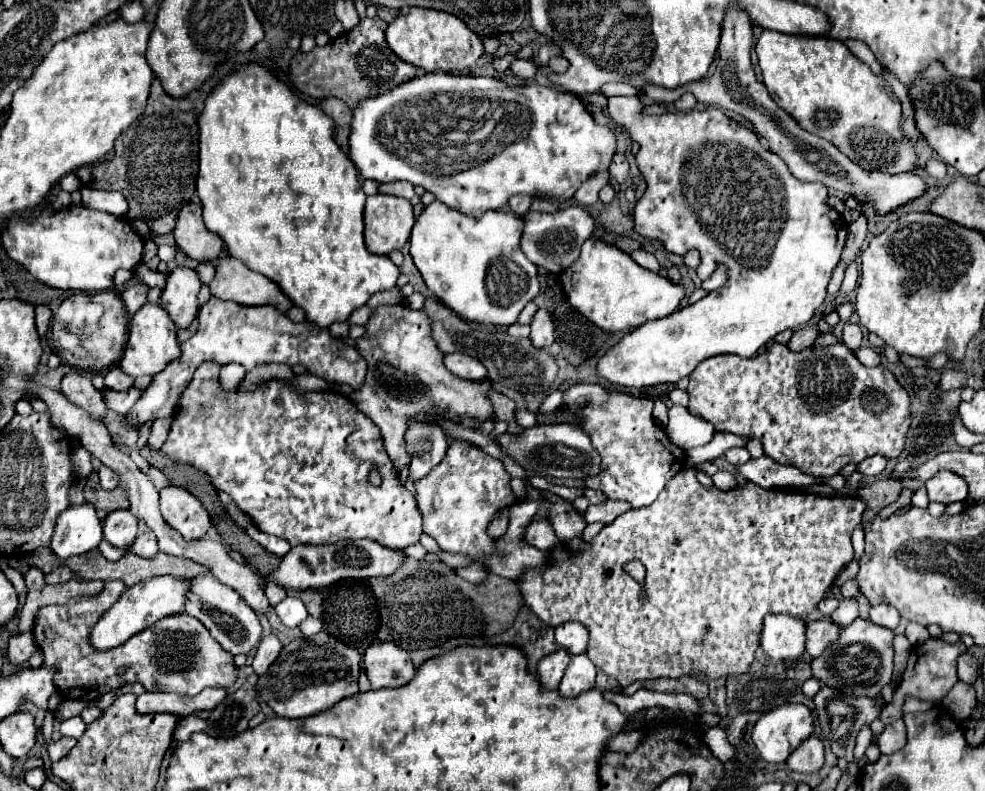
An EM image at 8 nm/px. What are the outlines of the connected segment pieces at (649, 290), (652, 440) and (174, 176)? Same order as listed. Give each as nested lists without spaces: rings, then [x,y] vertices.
[[[592,238],[582,246],[576,264],[562,272],[562,288],[568,302],[604,332],[636,328],[646,320],[664,318],[672,314],[686,296],[682,284],[674,284],[672,280],[638,266],[626,252]]]
[[[574,384],[562,396],[562,410],[580,418],[578,426],[584,428],[604,464],[598,476],[584,478],[586,488],[600,490],[612,500],[630,502],[632,508],[642,508],[650,506],[664,490],[664,484],[684,468],[686,454],[656,426],[650,398],[608,392],[600,384]]]
[[[154,78],[144,116],[118,136],[112,158],[82,166],[76,174],[84,186],[122,192],[128,202],[124,218],[130,222],[144,220],[156,234],[172,232],[180,208],[190,202],[196,192],[198,126],[192,104],[186,98],[172,98],[166,94],[160,78]]]

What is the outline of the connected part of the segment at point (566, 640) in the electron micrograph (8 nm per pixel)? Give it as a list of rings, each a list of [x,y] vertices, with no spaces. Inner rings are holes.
[[[560,624],[556,628],[556,642],[568,654],[584,654],[588,648],[588,628],[582,624]]]

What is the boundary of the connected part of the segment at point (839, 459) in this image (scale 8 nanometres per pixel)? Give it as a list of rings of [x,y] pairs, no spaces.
[[[774,342],[772,346],[766,348],[766,352],[760,356],[760,358],[738,358],[734,354],[720,354],[720,356],[712,356],[712,358],[706,358],[704,362],[700,362],[694,372],[690,374],[690,384],[688,384],[688,396],[690,396],[690,404],[688,404],[688,410],[692,414],[698,414],[702,418],[706,418],[714,428],[716,432],[730,432],[730,434],[736,434],[736,436],[742,436],[746,440],[750,438],[756,438],[762,442],[764,446],[764,454],[770,456],[772,460],[780,462],[780,464],[790,464],[790,466],[796,466],[800,468],[802,472],[806,474],[812,474],[812,476],[822,476],[822,478],[832,478],[836,476],[846,464],[854,462],[862,462],[864,458],[868,456],[874,456],[874,454],[882,454],[886,458],[896,458],[902,450],[904,450],[904,442],[906,442],[906,432],[910,428],[910,394],[904,390],[904,386],[900,386],[898,378],[884,366],[878,366],[878,368],[868,368],[864,366],[856,356],[854,352],[850,352],[844,344],[834,344],[834,346],[810,346],[810,348],[804,348],[800,352],[792,352],[788,348],[788,344],[778,344]]]

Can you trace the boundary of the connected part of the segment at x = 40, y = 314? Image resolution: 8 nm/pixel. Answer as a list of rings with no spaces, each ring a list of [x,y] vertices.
[[[46,304],[36,306],[36,328],[38,328],[40,336],[46,336],[48,326],[50,326],[50,318],[52,318],[50,306],[46,306]]]

